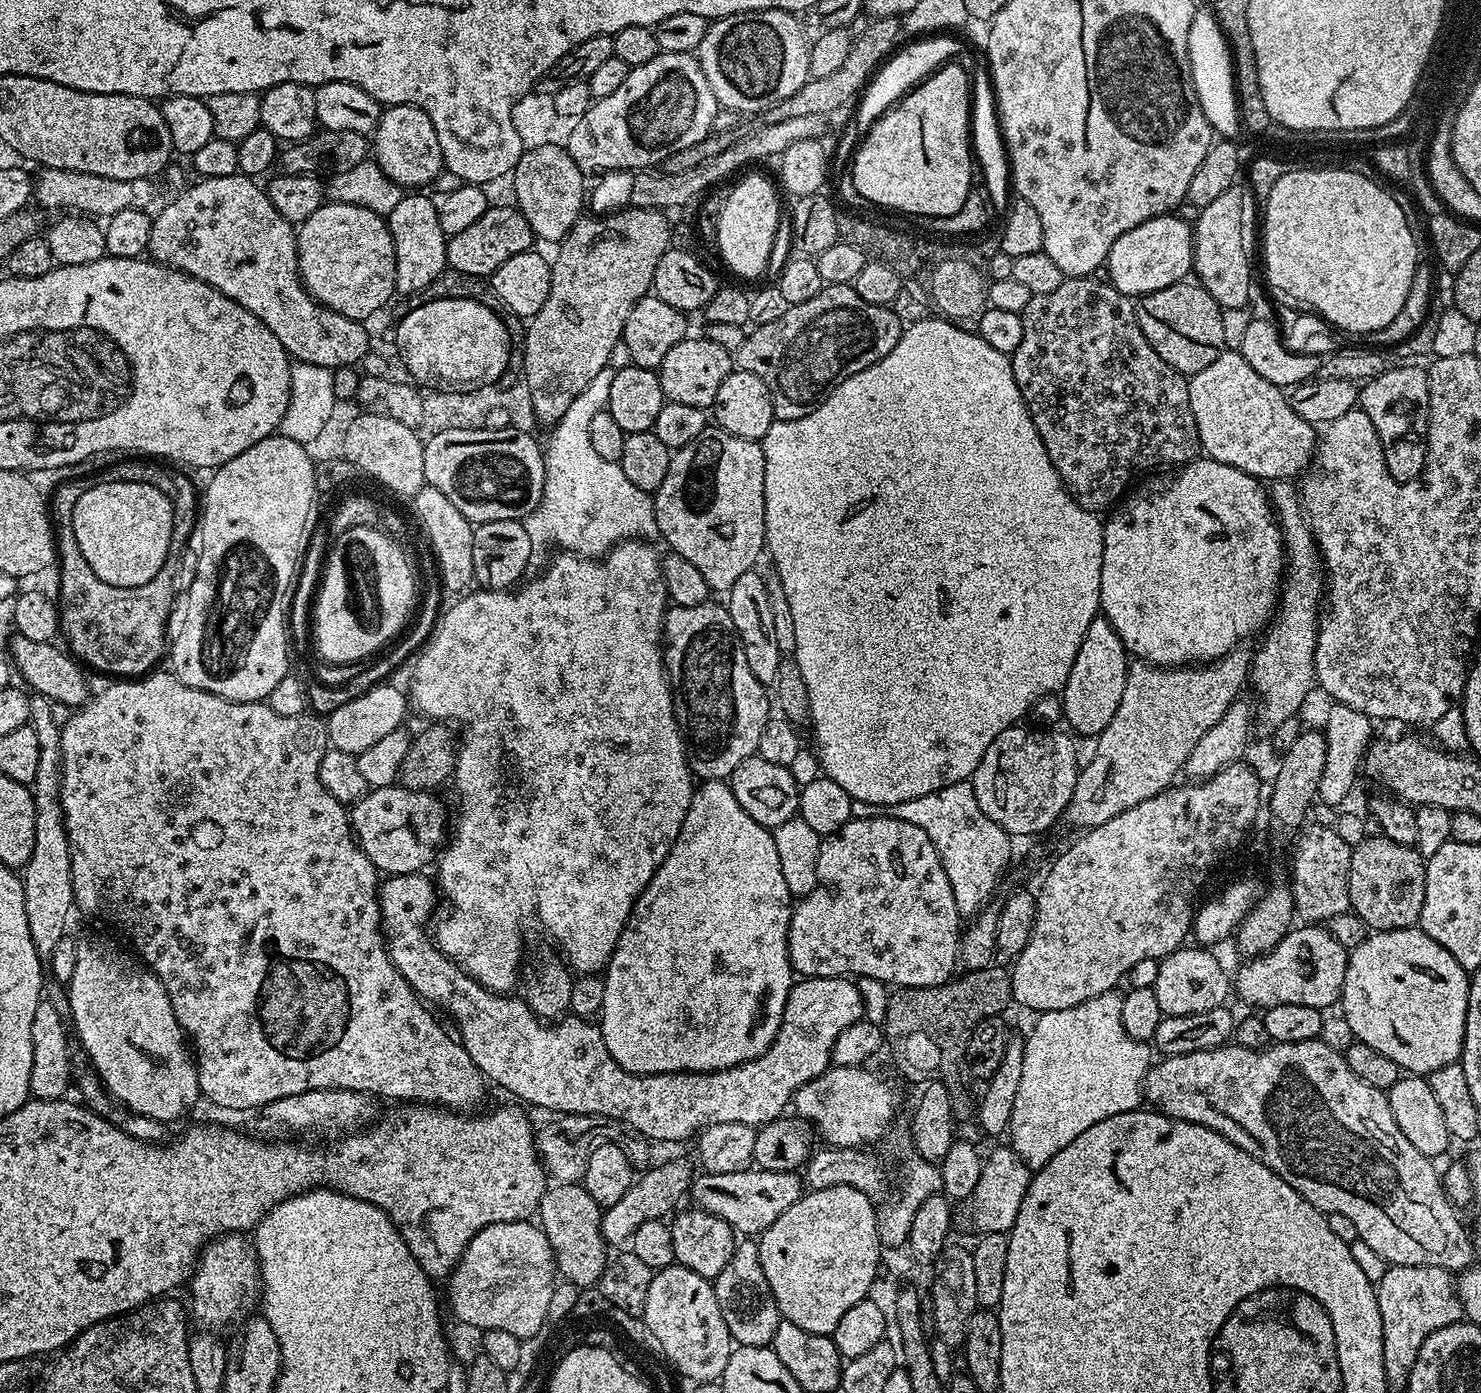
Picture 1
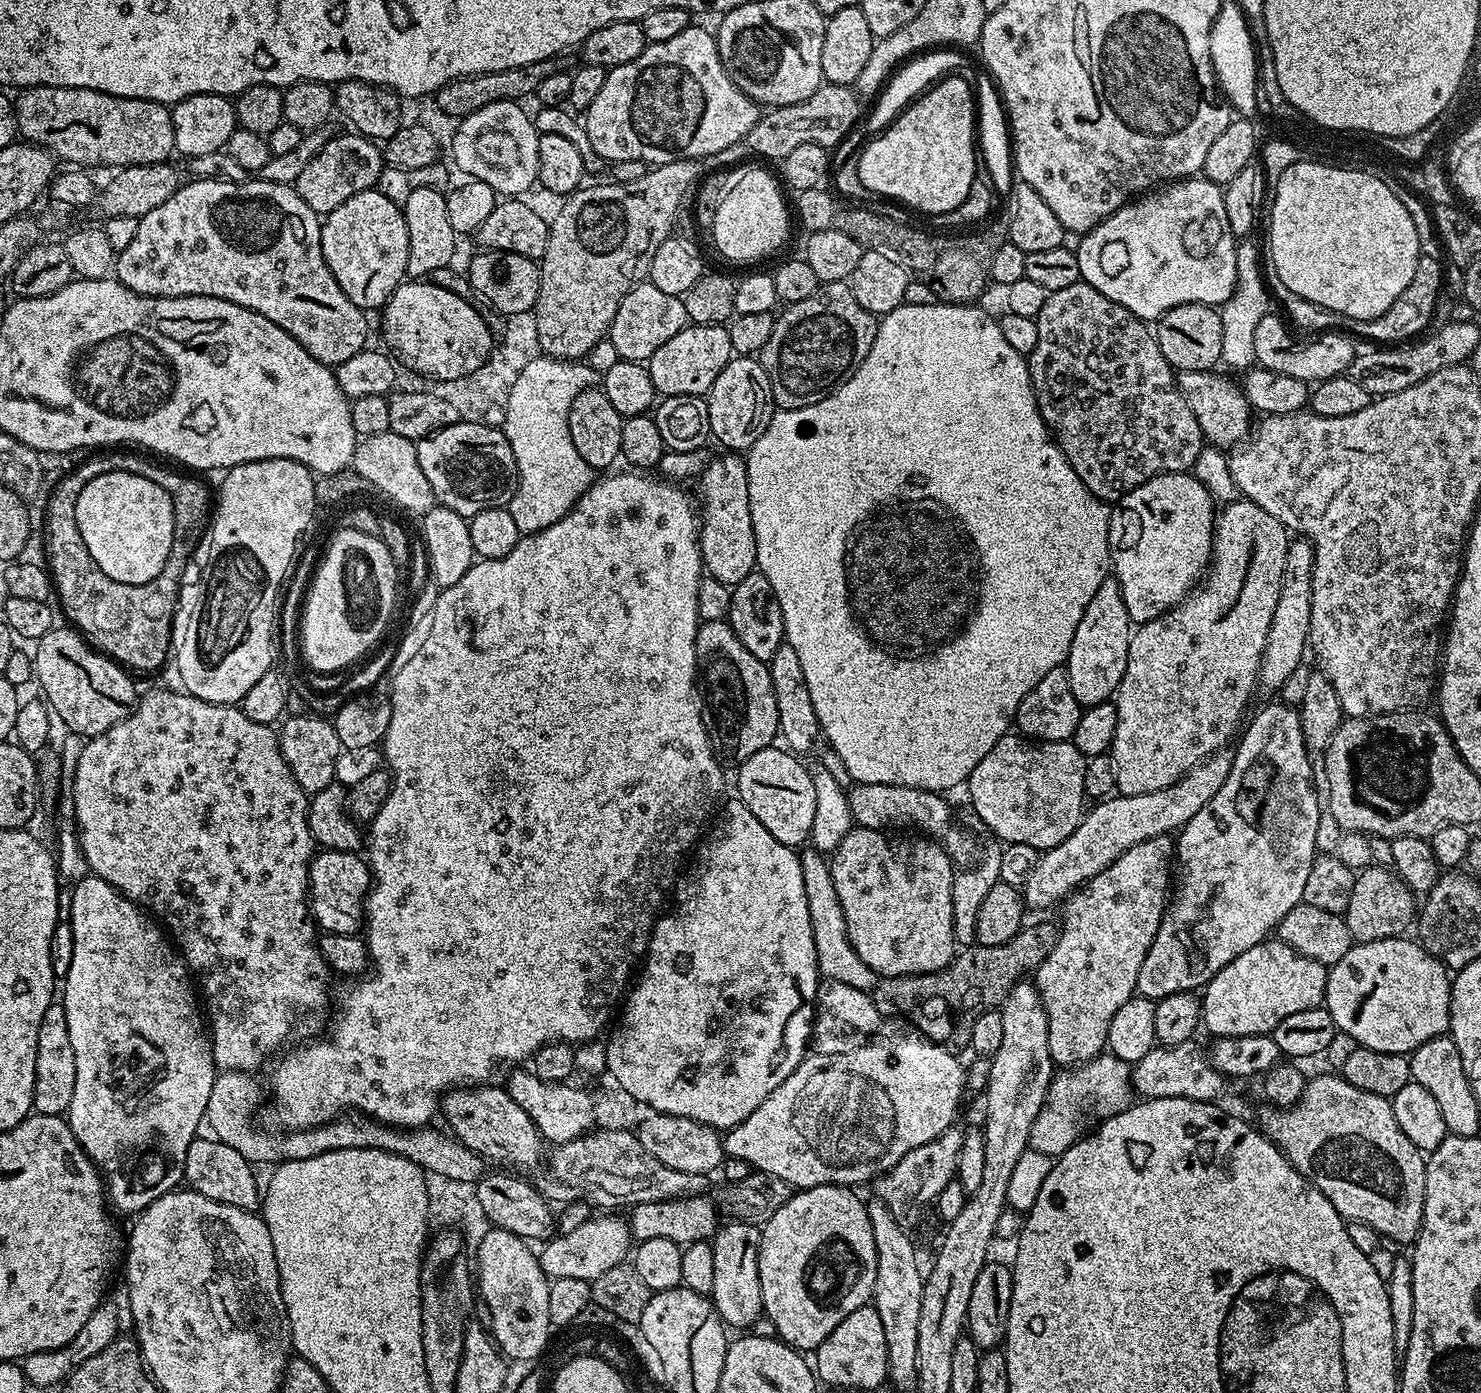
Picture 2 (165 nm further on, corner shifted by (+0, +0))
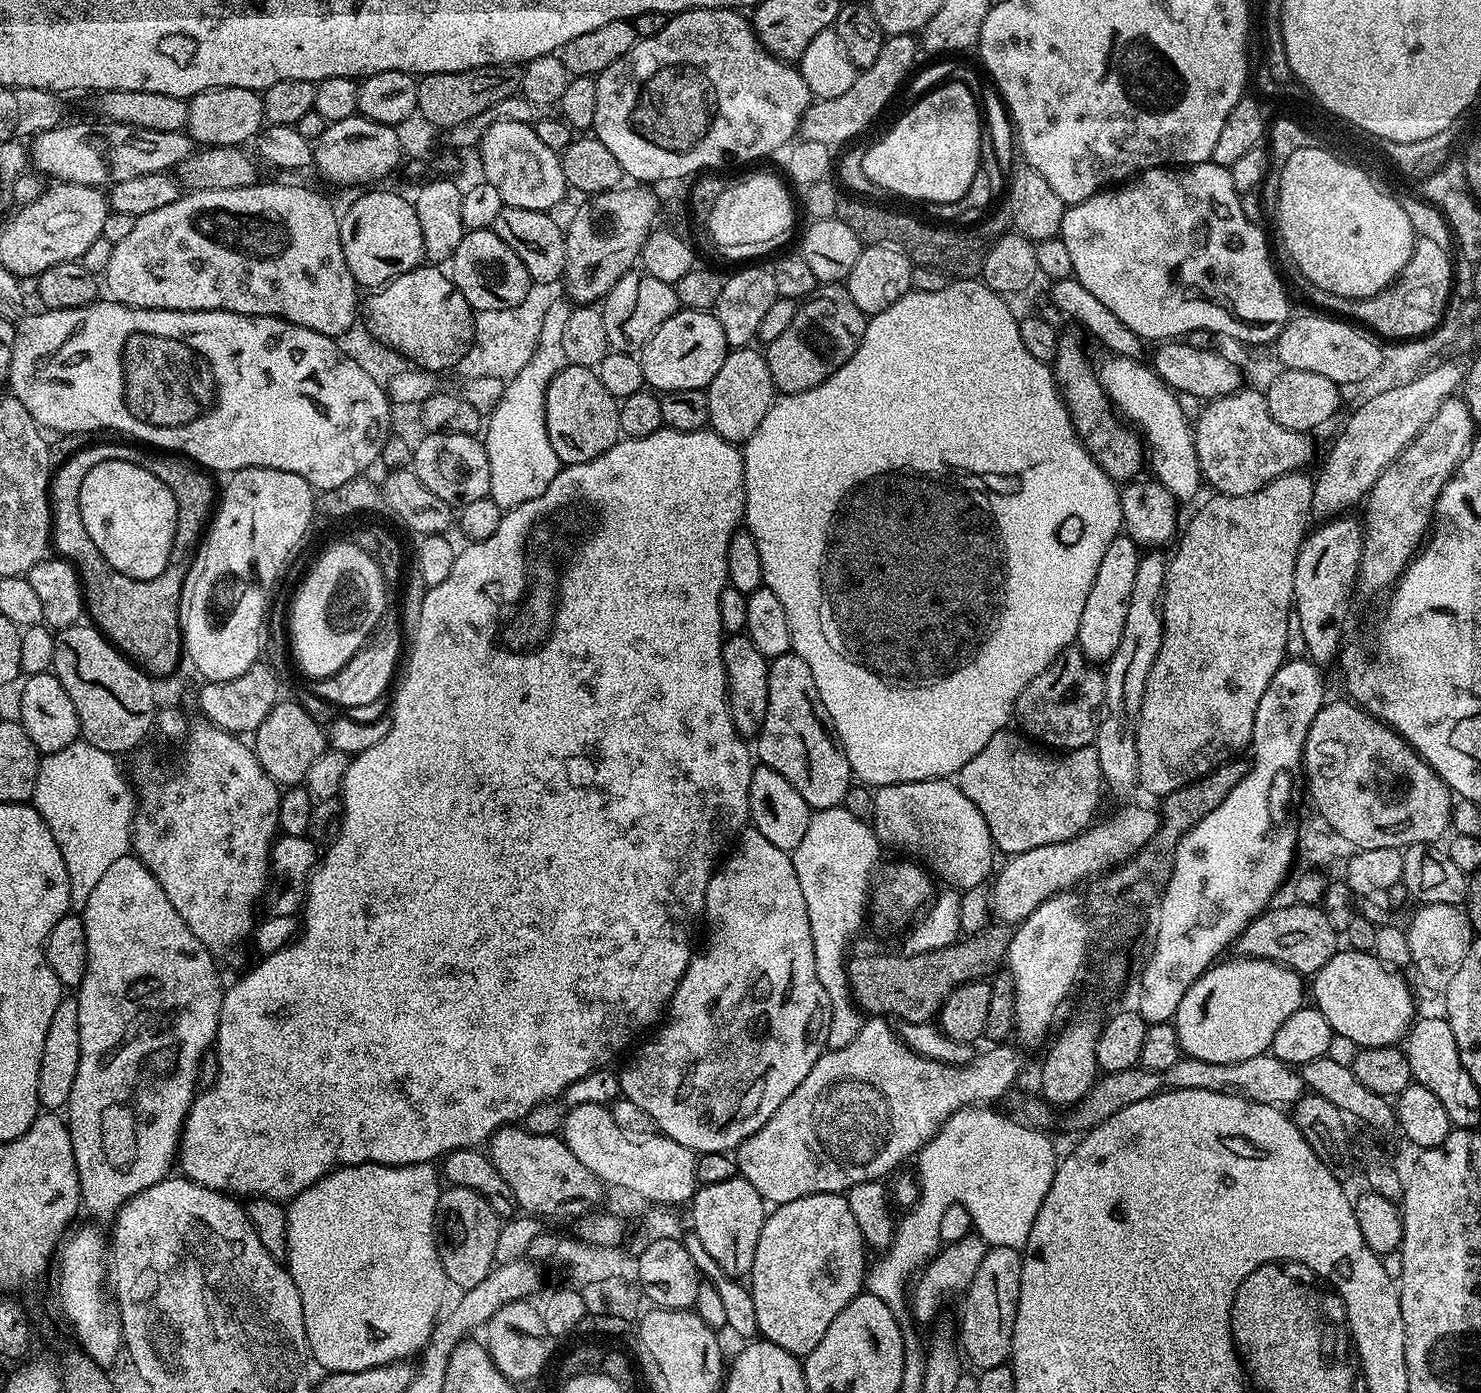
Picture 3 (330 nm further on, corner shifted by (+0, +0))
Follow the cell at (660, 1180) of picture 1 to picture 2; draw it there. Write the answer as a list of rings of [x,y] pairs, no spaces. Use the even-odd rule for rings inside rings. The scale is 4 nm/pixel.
[[[596,1214],[570,1234],[553,1235],[541,1247],[545,1248],[539,1249],[538,1257],[542,1270],[552,1280],[582,1278],[591,1282],[606,1274],[606,1270],[625,1263],[629,1259],[633,1244],[632,1229],[628,1227],[627,1219],[623,1215]]]

